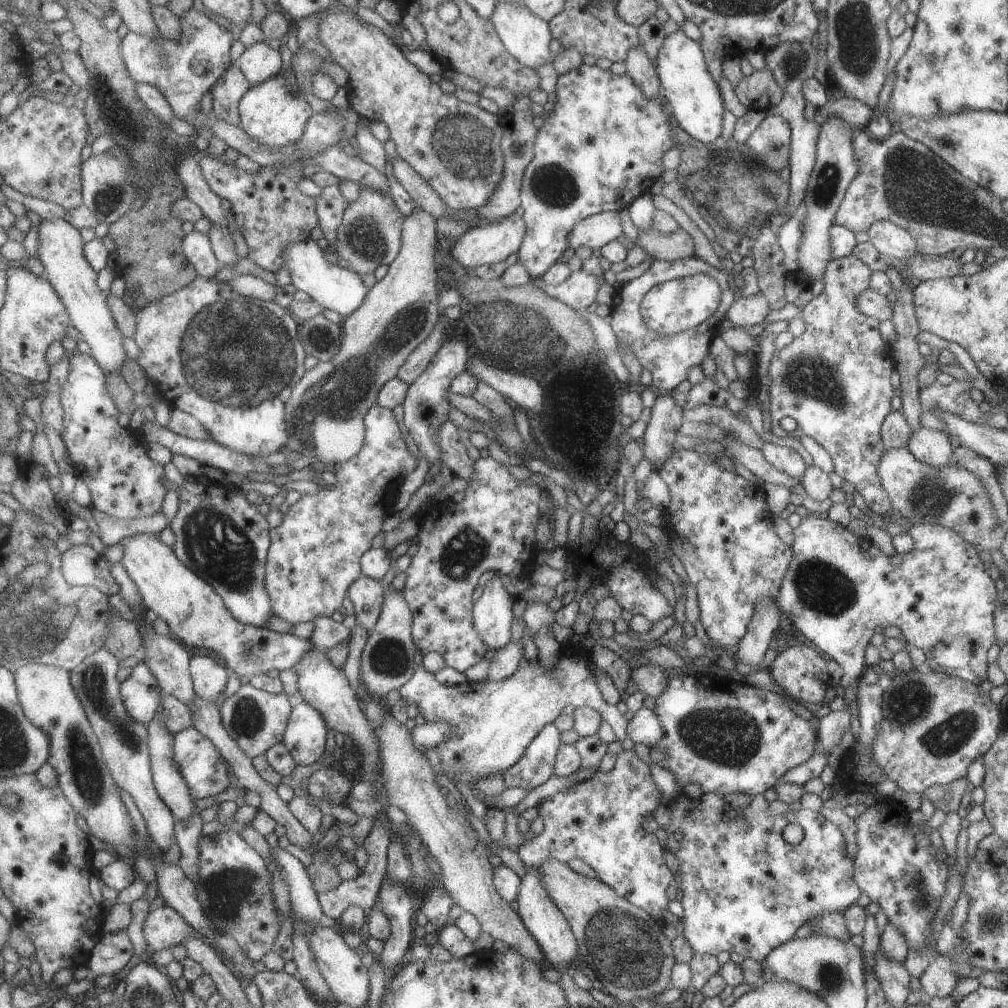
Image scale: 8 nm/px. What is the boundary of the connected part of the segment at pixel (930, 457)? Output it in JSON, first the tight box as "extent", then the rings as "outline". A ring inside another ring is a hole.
{"extent":[906,427,953,468],"outline":[[[919,427],[911,431],[906,447],[919,462],[935,468],[953,461],[948,436],[937,429]]]}

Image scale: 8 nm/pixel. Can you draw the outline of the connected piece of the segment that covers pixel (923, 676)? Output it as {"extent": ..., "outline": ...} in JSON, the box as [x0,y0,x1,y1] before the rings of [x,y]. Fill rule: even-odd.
{"extent":[871,668,1002,795],"outline":[[[929,668],[919,673],[916,670],[895,672],[890,679],[889,690],[882,690],[881,694],[881,720],[877,722],[877,736],[871,744],[873,762],[883,770],[886,778],[895,782],[897,788],[920,795],[933,784],[945,785],[963,778],[969,764],[983,756],[997,738],[1002,726],[999,704],[991,702],[989,696],[979,690],[979,685]]]}

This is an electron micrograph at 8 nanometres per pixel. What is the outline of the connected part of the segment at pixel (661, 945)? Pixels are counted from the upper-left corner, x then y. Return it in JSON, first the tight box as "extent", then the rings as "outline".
{"extent":[538,860,675,1004],"outline":[[[549,860],[538,869],[543,874],[543,882],[551,898],[572,923],[573,932],[579,942],[581,959],[591,968],[608,995],[613,996],[619,1004],[630,1004],[635,998],[652,1001],[657,994],[670,988],[670,970],[675,960],[670,941],[663,935],[662,922],[653,920],[648,911],[633,906],[633,903],[618,895],[604,882],[575,872],[566,862]]]}

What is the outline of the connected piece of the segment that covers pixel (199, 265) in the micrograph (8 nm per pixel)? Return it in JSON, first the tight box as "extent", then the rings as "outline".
{"extent":[184,230,223,278],"outline":[[[193,230],[184,238],[185,254],[189,262],[193,262],[197,272],[205,278],[214,278],[222,269],[223,264],[213,250],[208,234]]]}

